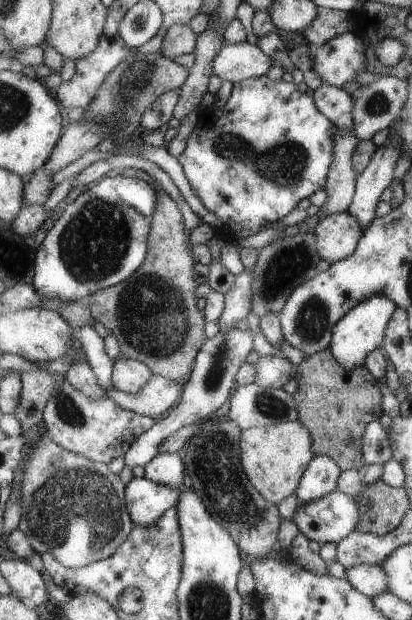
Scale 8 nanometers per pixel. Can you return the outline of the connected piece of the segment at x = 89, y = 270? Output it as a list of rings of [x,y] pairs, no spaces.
[[[116,174],[83,191],[66,209],[38,248],[32,285],[45,300],[83,300],[119,284],[147,261],[149,235],[159,195],[138,177]]]

